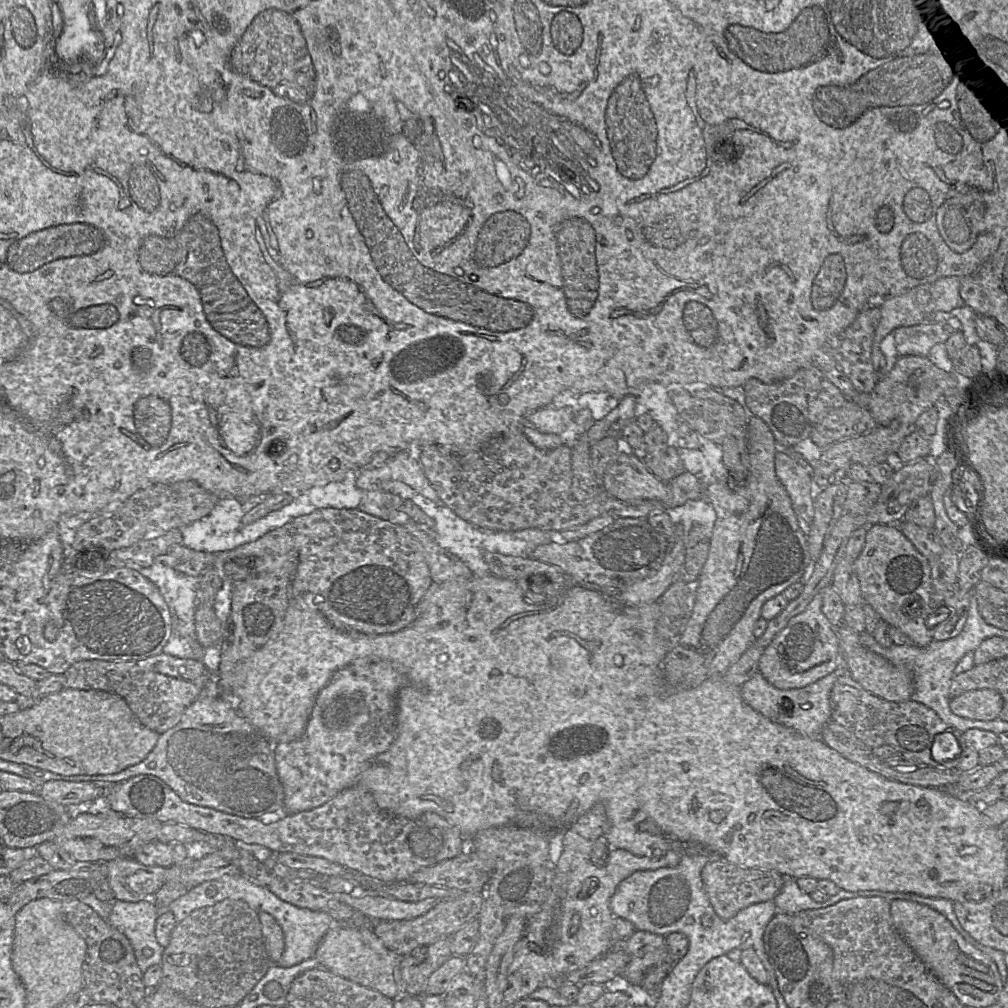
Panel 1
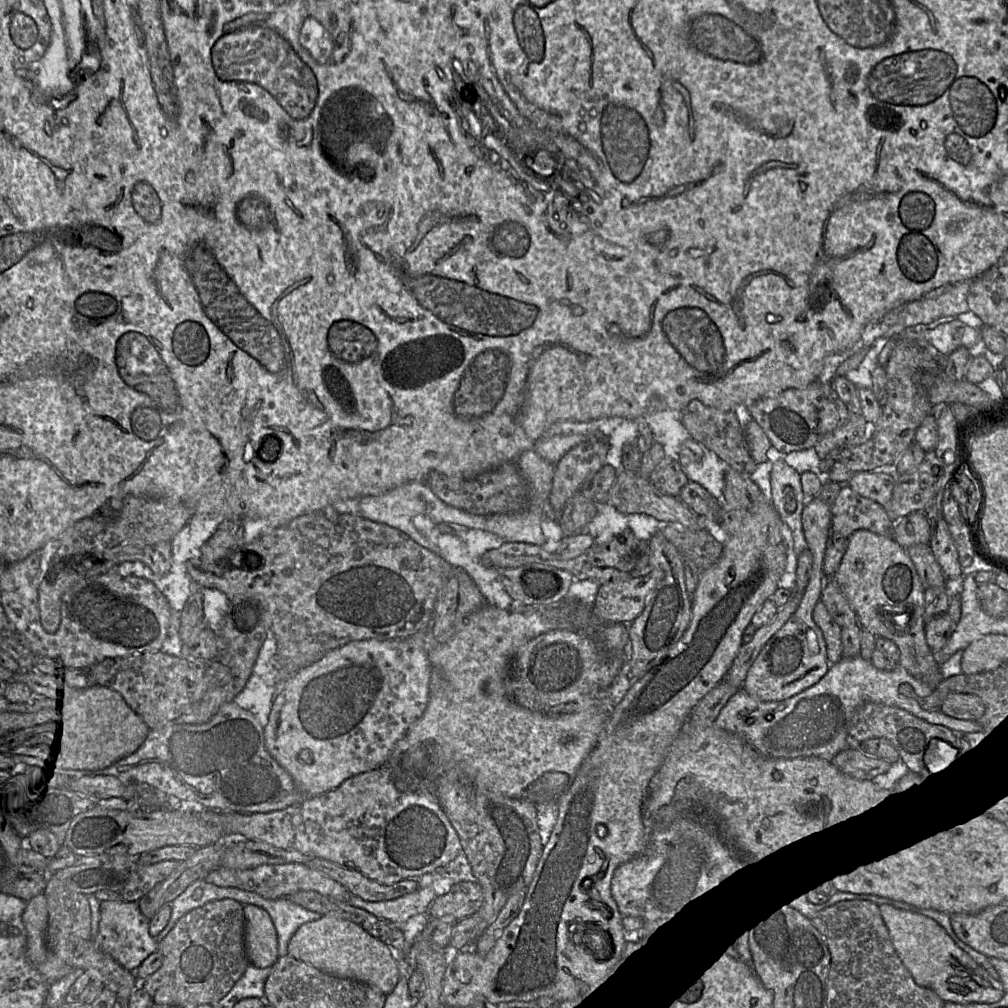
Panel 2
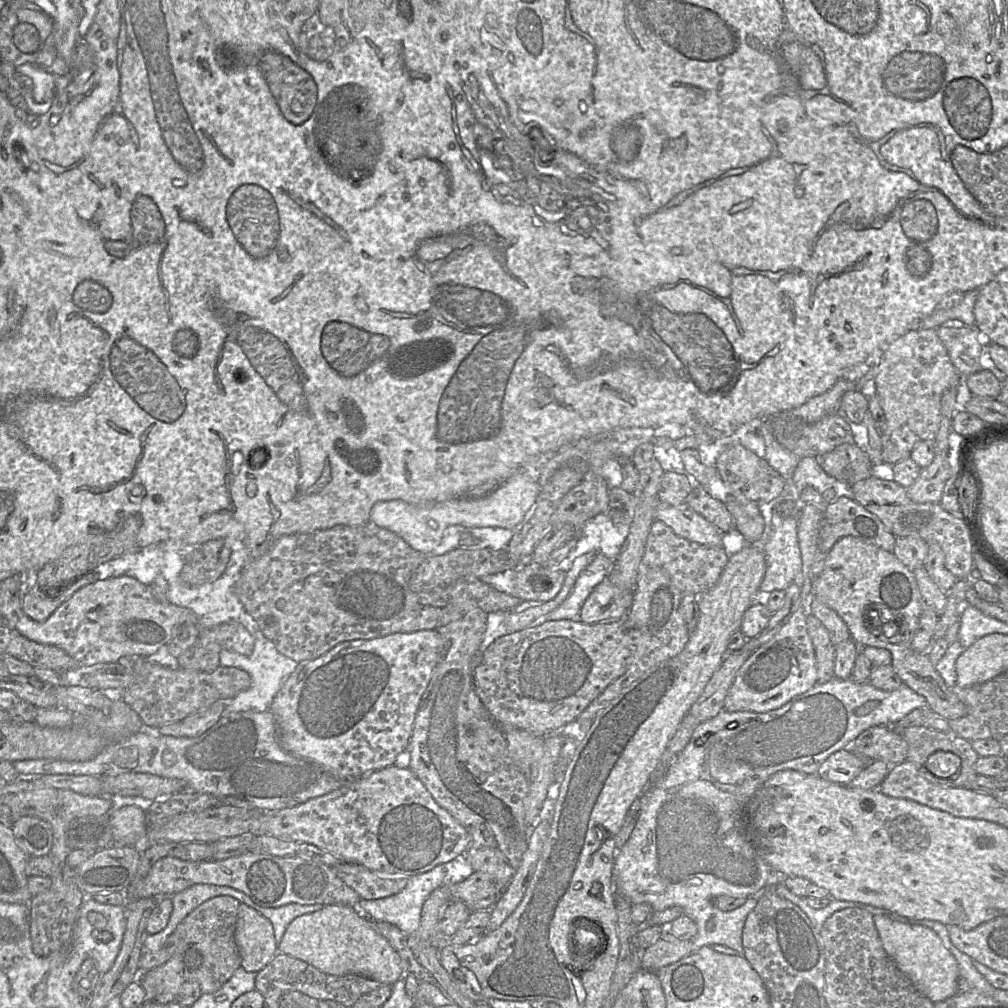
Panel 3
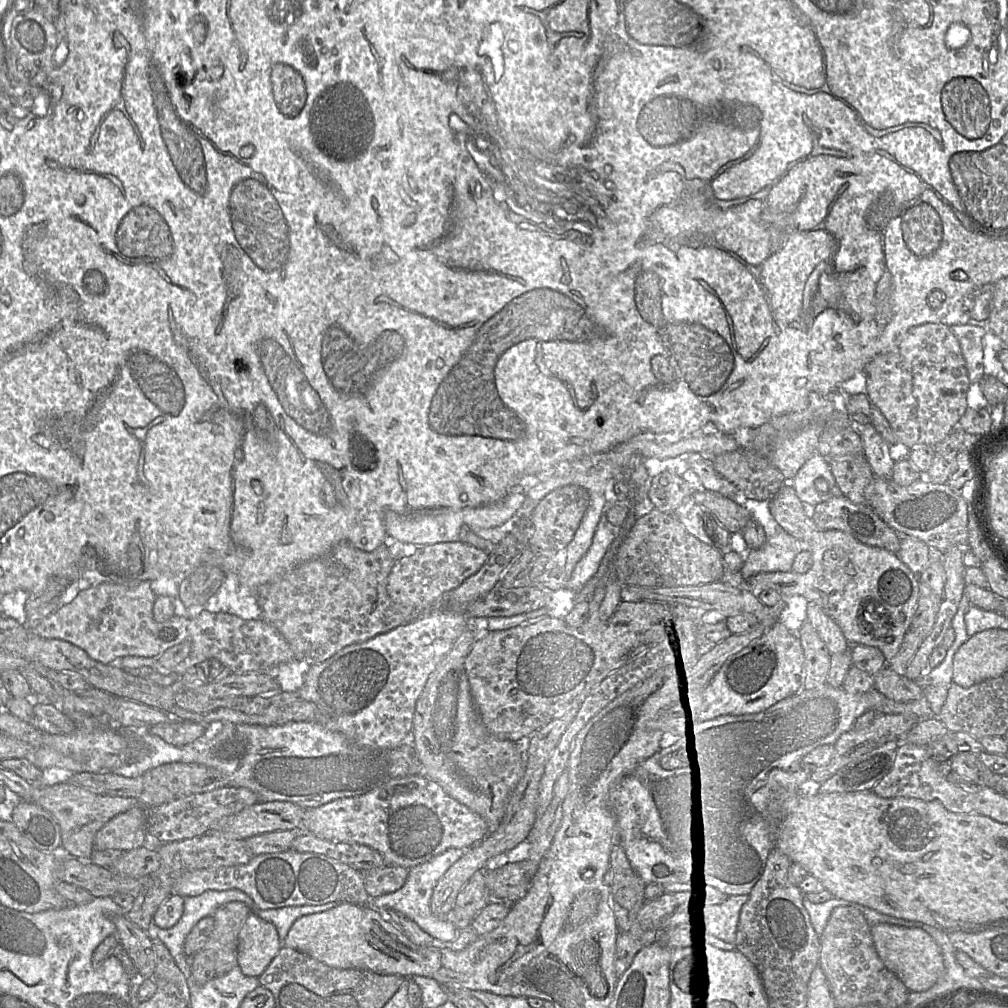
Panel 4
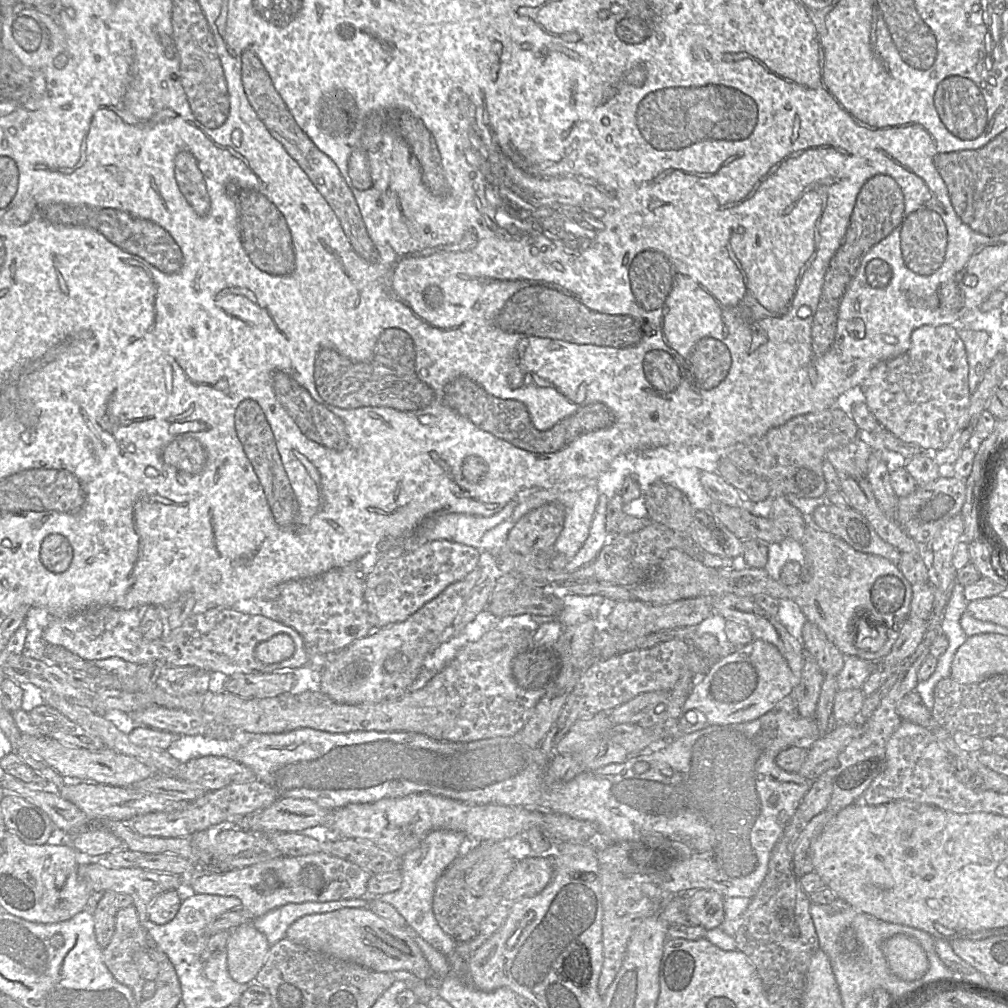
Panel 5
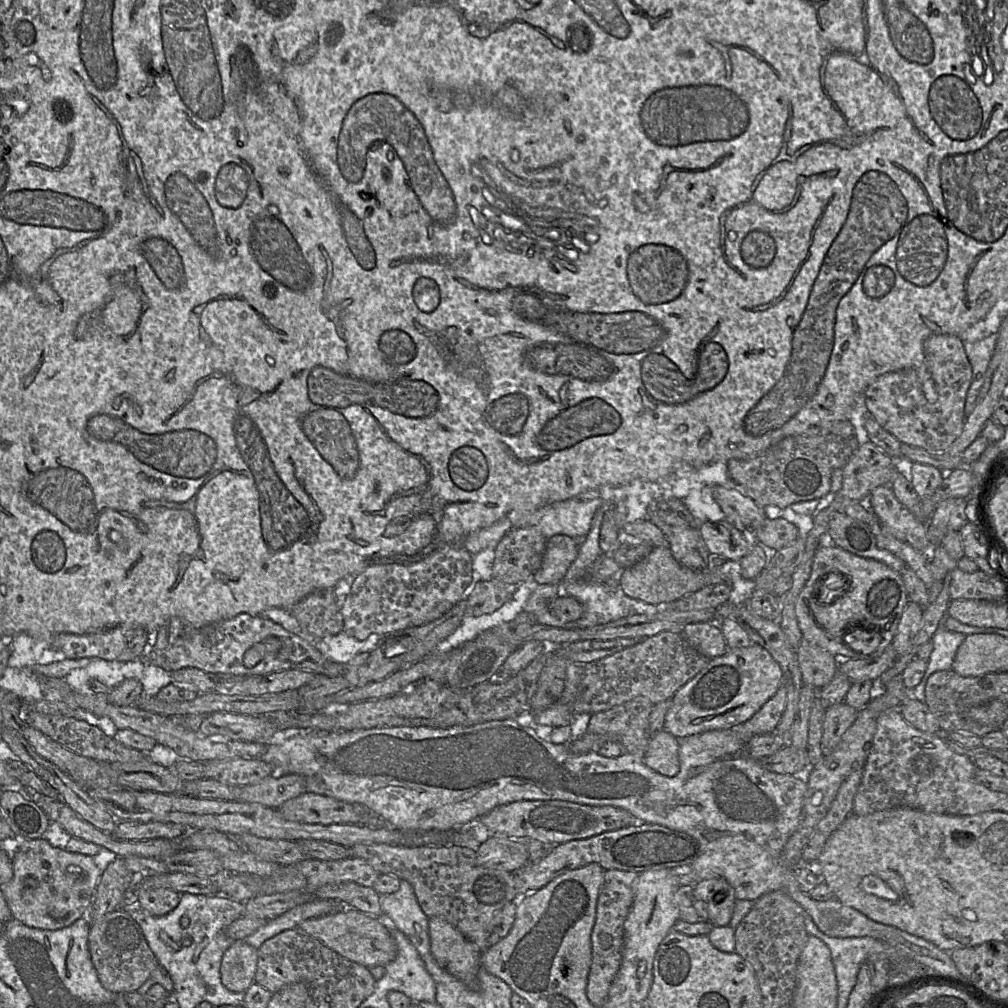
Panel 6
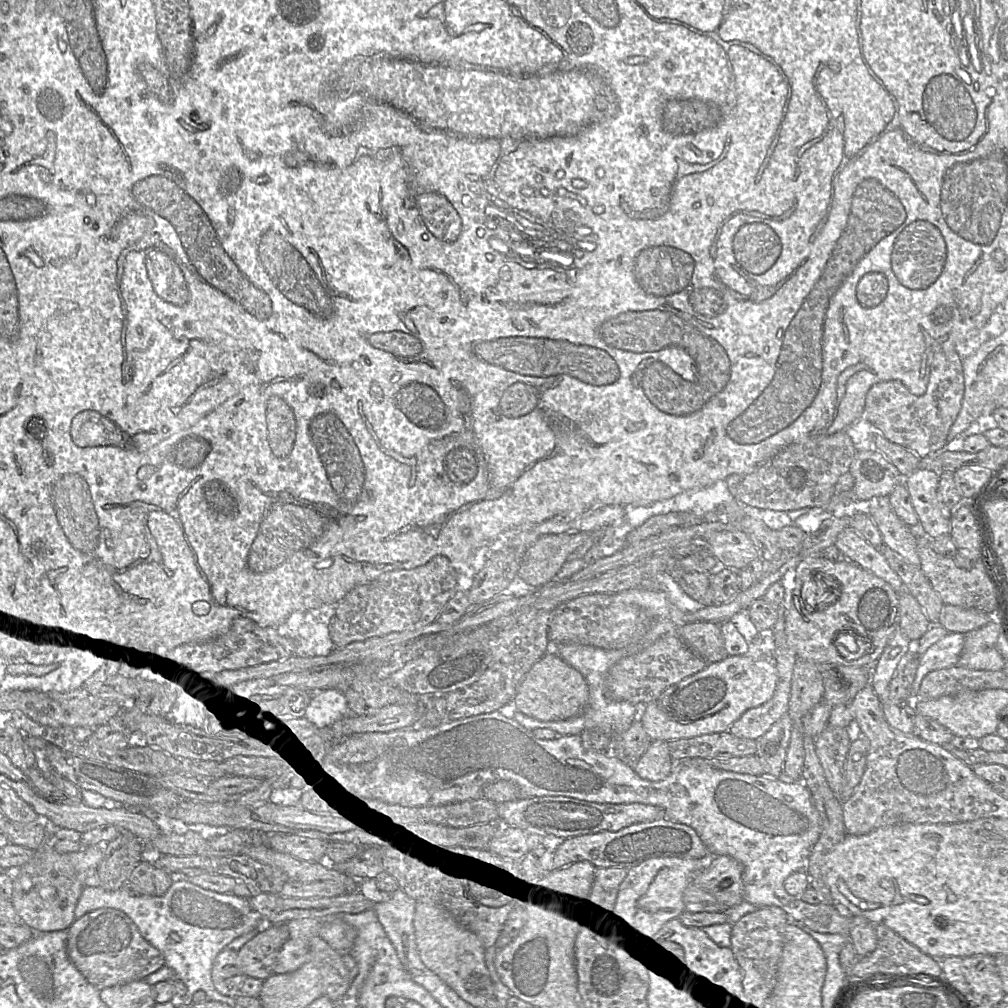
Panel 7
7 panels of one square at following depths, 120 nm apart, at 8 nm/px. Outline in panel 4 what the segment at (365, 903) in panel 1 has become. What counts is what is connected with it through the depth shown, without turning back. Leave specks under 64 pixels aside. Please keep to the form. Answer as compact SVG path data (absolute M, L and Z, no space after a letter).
M451 848L431 860L414 866L408 870L405 884L397 891L371 898L371 902L379 910L394 910L401 913L418 927L430 935L434 941L453 942L459 931L449 920L441 920L435 917L431 911L431 899L435 886L445 872L460 859L464 850Z

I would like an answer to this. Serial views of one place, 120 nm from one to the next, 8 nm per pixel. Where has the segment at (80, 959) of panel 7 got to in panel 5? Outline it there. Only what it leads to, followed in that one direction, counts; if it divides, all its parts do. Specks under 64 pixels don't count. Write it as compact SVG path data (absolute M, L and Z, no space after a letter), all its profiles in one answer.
M135 906L118 910L113 937L102 950L103 961L113 977L132 988L141 978L133 955L139 949L149 948L148 933L140 922Z

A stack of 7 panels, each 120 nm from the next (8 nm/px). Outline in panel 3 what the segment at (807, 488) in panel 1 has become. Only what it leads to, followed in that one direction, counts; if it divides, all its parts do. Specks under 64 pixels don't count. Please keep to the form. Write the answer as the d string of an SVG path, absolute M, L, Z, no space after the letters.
M786 480L782 493L769 503L760 503L759 510L765 519L765 533L757 543L761 544L765 555L766 571L758 590L758 597L763 599L774 590L785 590L801 571L801 553L797 539L797 517L782 517L776 506L784 500L799 500L799 492L790 480Z

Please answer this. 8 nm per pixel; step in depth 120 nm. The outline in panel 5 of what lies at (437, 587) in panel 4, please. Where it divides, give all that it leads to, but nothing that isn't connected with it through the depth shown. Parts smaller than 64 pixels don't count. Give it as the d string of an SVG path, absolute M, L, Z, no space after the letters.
M433 540L395 558L379 559L366 576L364 601L369 621L383 628L406 620L449 585L463 580L478 565L477 548L448 540Z

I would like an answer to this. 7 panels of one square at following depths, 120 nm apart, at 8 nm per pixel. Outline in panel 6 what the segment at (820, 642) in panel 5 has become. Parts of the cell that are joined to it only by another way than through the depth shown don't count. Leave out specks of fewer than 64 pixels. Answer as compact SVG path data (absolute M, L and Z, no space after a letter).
M804 639L801 640L797 649L797 660L802 674L803 685L810 685L816 690L828 685L838 672L839 659Z

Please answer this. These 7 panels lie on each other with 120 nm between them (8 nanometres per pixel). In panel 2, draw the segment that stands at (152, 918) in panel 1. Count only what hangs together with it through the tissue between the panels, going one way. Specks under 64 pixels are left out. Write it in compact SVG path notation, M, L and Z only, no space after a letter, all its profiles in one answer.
M102 901L100 917L96 947L110 954L125 969L135 971L149 955L159 950L159 942L149 932L150 919L143 915L137 901Z

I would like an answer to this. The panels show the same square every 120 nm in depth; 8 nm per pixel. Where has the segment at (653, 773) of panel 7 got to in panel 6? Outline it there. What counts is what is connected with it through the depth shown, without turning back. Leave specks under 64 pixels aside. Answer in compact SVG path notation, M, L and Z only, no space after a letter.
M663 729L651 738L643 762L657 773L674 777L680 769L679 748L680 740Z

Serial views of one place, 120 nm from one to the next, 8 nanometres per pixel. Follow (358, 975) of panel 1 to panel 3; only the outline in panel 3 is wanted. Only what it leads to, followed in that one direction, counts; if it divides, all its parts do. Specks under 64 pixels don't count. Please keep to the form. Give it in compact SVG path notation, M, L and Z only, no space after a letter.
M329 905L296 918L284 933L279 952L334 976L356 974L389 985L404 976L399 953L371 927L371 919L367 915L360 915L347 905Z

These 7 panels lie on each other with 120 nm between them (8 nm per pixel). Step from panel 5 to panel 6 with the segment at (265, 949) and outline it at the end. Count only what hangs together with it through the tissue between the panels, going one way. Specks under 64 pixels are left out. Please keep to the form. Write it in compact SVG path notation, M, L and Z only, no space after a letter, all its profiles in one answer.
M235 940L223 953L220 976L221 982L231 992L242 992L254 982L257 955L256 948L244 940Z

